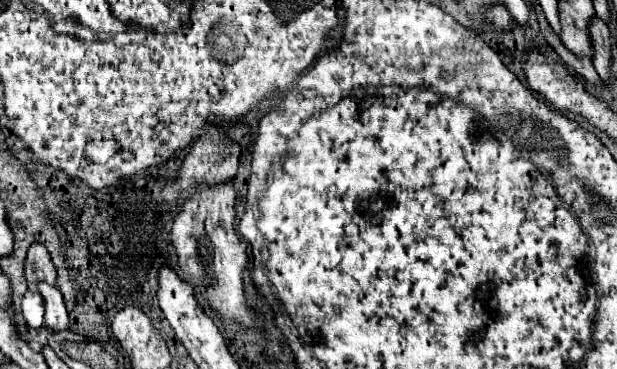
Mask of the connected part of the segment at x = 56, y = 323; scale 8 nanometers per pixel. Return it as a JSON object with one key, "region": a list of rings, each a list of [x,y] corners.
{"region":[[[38,283],[36,287],[42,293],[44,305],[46,305],[44,325],[48,329],[52,329],[52,331],[64,331],[64,329],[68,329],[68,313],[66,313],[60,289],[56,285],[48,285],[48,283]]]}

